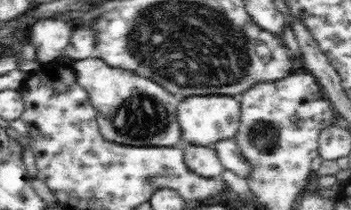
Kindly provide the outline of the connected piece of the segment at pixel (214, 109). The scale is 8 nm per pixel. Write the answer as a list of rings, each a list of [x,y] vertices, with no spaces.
[[[208,94],[186,97],[179,103],[177,121],[181,126],[181,140],[187,145],[213,147],[218,141],[235,137],[240,126],[241,110],[233,96]]]

